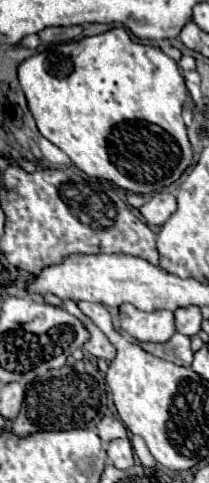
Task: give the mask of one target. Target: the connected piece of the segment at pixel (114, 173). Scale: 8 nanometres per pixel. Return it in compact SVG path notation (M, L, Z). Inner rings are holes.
M123 27L109 29L109 31L105 31L101 35L95 35L95 37L85 37L83 41L59 43L59 45L47 47L39 55L33 55L33 57L29 57L27 61L23 61L19 65L19 83L21 83L21 89L23 89L25 97L27 97L29 111L33 113L41 135L45 139L49 139L53 145L57 145L61 151L65 151L69 155L69 159L83 173L87 173L89 177L113 181L115 185L119 185L123 189L129 189L133 193L153 193L155 189L167 187L173 181L177 181L181 177L181 173L191 165L191 159L193 159L191 145L189 145L185 123L183 123L183 117L181 117L181 105L183 105L183 99L185 99L185 81L183 81L183 77L181 77L181 73L177 69L177 63L171 57L167 57L165 53L161 53L159 49L155 49L155 47L133 43L129 33Z

